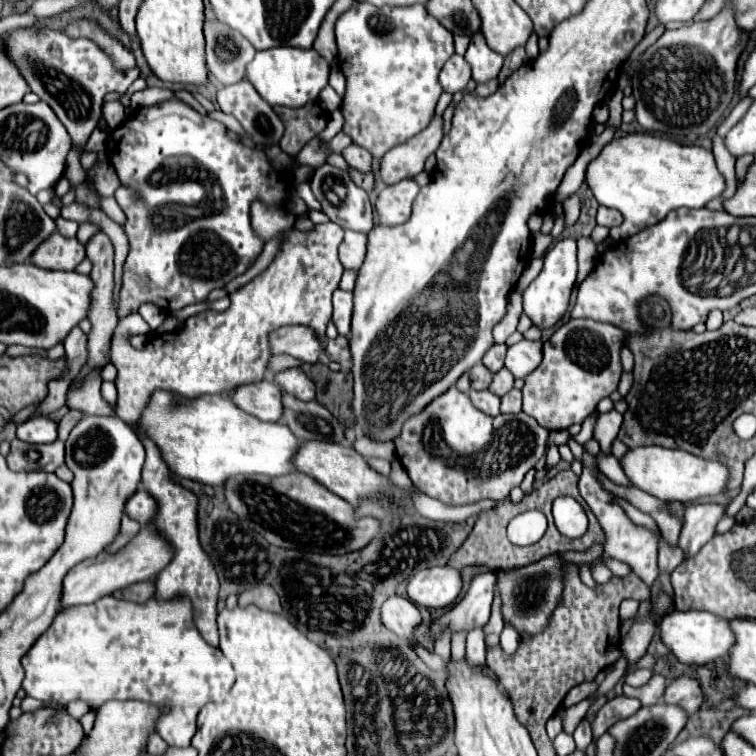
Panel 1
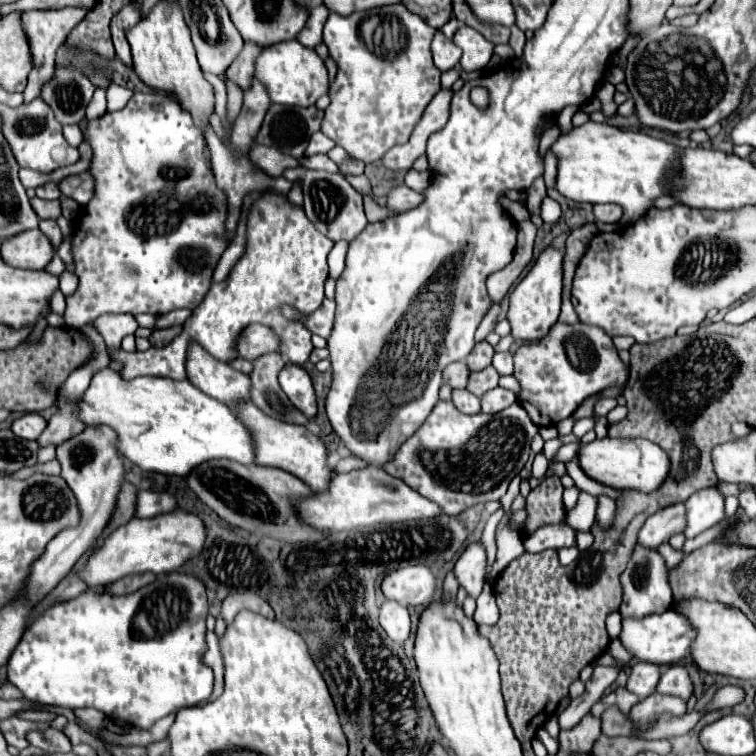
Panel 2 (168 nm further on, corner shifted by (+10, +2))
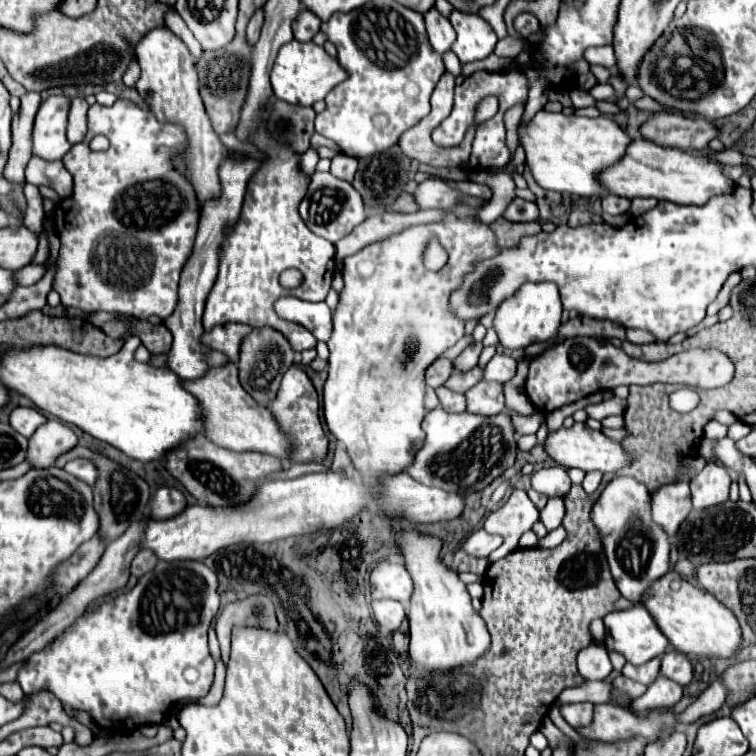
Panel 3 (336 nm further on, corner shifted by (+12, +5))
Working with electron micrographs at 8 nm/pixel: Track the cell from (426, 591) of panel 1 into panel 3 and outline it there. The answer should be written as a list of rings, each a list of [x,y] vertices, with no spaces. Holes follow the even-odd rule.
[[[380,562],[372,574],[370,574],[370,584],[372,584],[372,598],[390,598],[398,600],[404,606],[408,606],[410,596],[412,596],[412,578],[408,576],[408,570],[404,564],[392,564],[392,562]]]

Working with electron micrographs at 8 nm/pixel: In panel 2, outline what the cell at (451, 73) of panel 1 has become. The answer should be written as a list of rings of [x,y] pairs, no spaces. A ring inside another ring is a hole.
[[[440,29],[432,39],[432,55],[440,71],[448,71],[452,67],[458,67],[460,63],[460,47],[452,39],[448,39]]]

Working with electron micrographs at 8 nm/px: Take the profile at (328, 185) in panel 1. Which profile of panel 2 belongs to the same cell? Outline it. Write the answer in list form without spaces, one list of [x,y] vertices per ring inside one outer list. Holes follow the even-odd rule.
[[[306,171],[302,179],[304,179],[304,213],[312,221],[312,225],[334,243],[354,241],[368,225],[368,219],[362,207],[362,195],[340,173]]]

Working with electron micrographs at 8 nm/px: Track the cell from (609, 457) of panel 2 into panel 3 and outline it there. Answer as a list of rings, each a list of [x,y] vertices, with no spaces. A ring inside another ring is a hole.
[[[574,424],[572,428],[560,428],[546,438],[546,452],[564,468],[580,468],[584,472],[600,470],[602,474],[606,472],[616,472],[632,464],[632,454],[622,446],[622,442],[612,440],[604,436],[600,430],[592,430],[586,424]]]

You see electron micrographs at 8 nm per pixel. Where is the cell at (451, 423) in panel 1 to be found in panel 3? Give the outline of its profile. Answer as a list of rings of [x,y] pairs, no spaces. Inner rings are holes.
[[[434,408],[424,416],[422,430],[426,432],[426,440],[416,452],[414,462],[406,468],[406,472],[420,484],[436,486],[464,498],[470,492],[480,492],[490,486],[516,462],[518,432],[506,410],[496,416],[478,416],[470,412],[450,414],[442,408]],[[460,444],[462,448],[458,448]]]

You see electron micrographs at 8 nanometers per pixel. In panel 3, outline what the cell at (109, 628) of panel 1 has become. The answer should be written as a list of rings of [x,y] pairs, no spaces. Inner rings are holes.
[[[158,562],[132,590],[112,600],[104,600],[92,612],[82,614],[44,650],[30,654],[18,670],[16,682],[22,686],[24,694],[38,694],[42,690],[54,692],[60,702],[86,710],[98,726],[114,732],[132,730],[142,724],[160,724],[178,698],[202,698],[214,682],[214,660],[208,652],[208,628],[220,608],[216,588],[216,574],[202,562]]]

